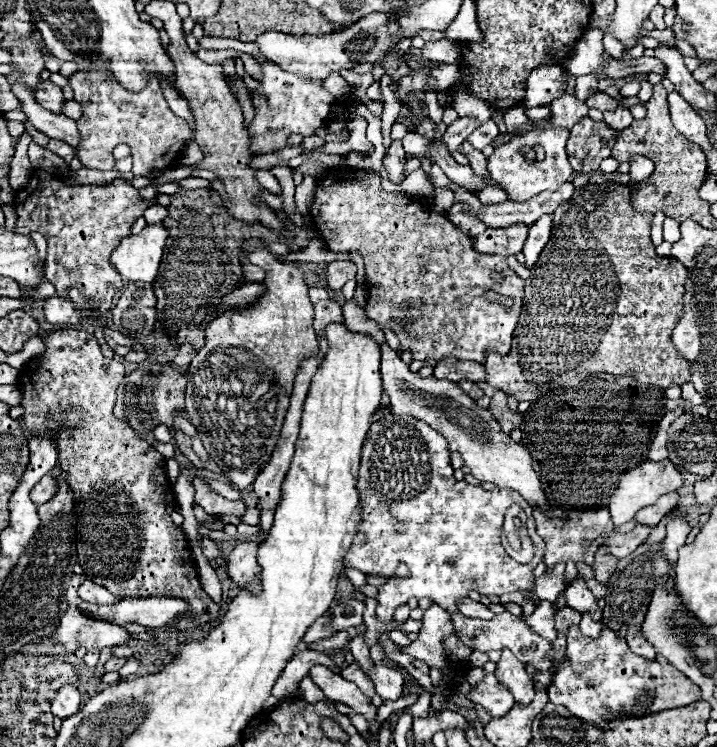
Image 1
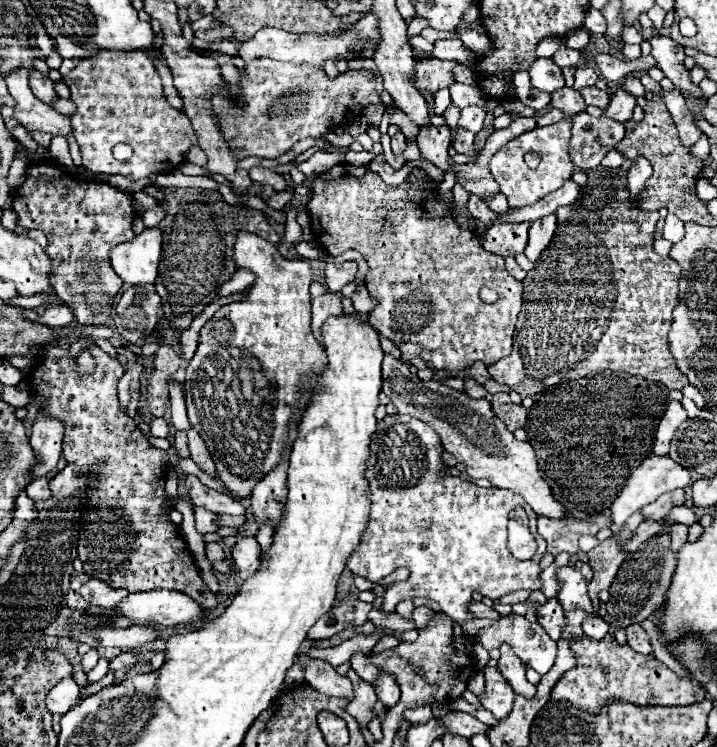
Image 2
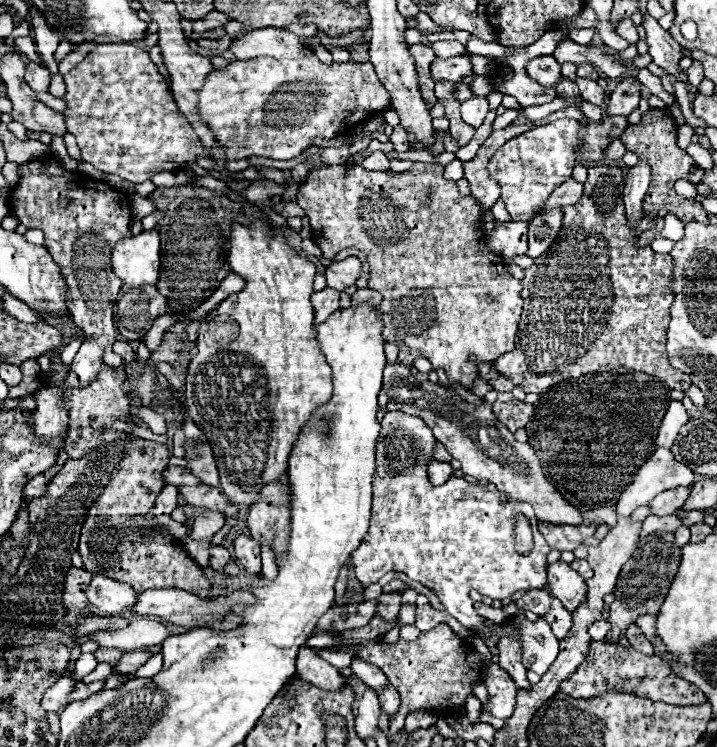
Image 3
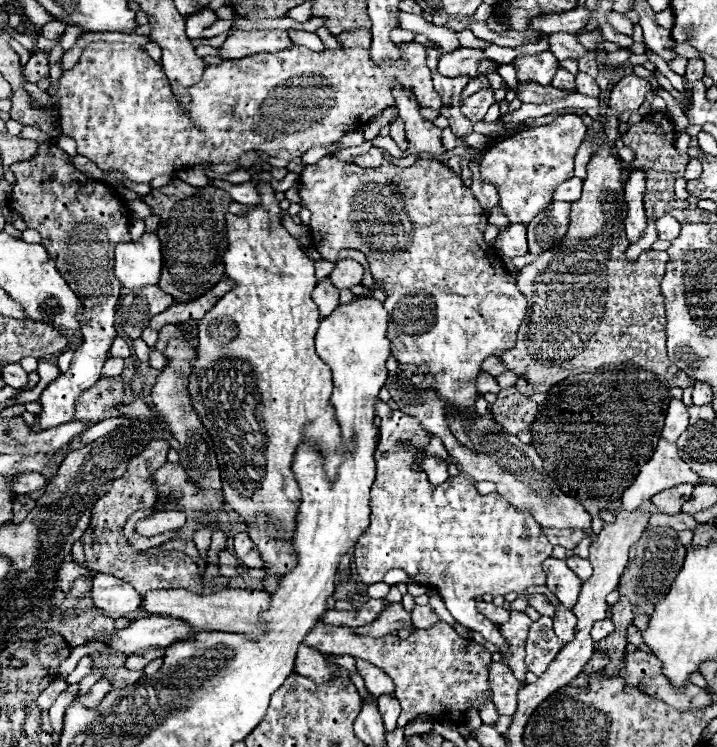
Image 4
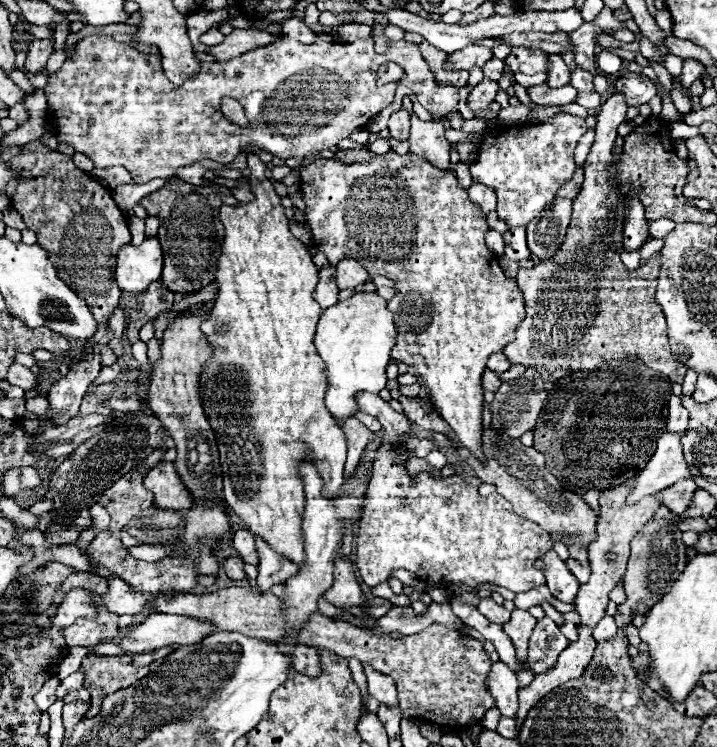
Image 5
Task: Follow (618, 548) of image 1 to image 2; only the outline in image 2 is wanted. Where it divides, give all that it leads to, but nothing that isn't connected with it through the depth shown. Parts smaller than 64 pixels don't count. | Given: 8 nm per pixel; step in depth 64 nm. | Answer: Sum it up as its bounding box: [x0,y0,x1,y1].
[622,520,662,552]

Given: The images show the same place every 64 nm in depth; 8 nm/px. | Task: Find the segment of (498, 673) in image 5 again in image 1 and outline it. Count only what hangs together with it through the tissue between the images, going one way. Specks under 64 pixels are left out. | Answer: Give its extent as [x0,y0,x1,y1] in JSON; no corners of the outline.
[468,674,514,718]

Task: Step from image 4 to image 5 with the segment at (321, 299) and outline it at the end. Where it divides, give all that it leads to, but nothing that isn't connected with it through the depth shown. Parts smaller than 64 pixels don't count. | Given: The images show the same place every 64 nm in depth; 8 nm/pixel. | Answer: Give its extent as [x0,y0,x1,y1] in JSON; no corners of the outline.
[314,266,338,310]

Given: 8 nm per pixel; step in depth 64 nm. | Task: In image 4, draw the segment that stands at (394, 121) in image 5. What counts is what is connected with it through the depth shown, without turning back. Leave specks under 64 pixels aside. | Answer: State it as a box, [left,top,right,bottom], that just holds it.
[390,118,408,150]

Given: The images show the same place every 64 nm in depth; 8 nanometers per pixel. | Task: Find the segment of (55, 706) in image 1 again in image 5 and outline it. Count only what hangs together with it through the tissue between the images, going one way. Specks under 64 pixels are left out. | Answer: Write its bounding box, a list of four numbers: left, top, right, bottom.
[34,678,60,712]

